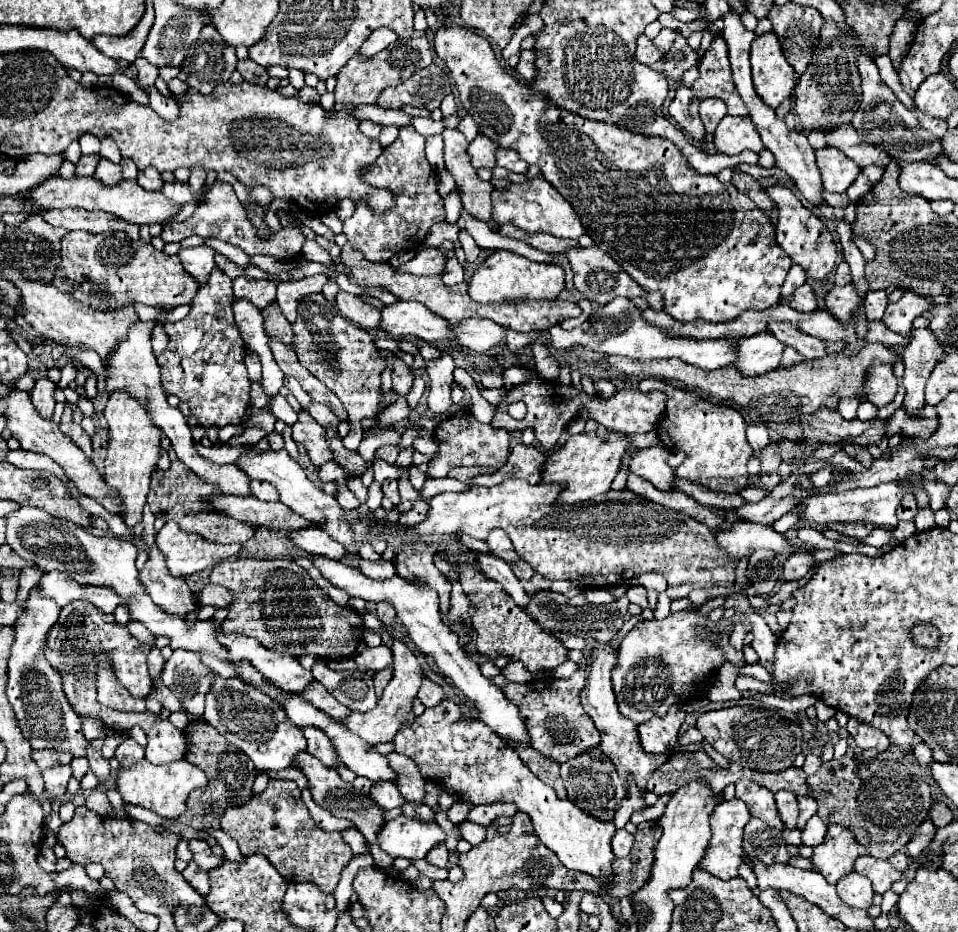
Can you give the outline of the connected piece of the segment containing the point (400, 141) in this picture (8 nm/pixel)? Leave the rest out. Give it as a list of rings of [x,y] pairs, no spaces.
[[[405,125],[399,129],[395,143],[383,149],[381,157],[365,171],[365,181],[375,187],[385,187],[397,193],[397,205],[385,215],[361,215],[355,211],[343,221],[343,233],[351,245],[369,261],[387,261],[403,249],[419,249],[433,223],[445,219],[443,199],[437,195],[437,177],[425,157],[425,137],[415,127]]]

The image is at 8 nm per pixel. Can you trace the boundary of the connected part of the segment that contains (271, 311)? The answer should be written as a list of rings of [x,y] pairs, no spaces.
[[[277,301],[269,303],[269,305],[267,305],[265,309],[261,309],[259,313],[261,313],[263,319],[265,319],[263,325],[265,325],[265,333],[267,333],[267,337],[273,337],[273,339],[283,341],[285,345],[293,347],[293,343],[295,343],[295,335],[293,335],[293,331],[291,331],[291,323],[283,317],[283,313],[281,313]]]

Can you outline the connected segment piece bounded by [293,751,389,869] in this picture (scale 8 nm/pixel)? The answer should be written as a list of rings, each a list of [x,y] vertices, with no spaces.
[[[307,751],[297,753],[295,759],[293,759],[293,763],[305,773],[305,777],[307,777],[307,781],[309,781],[309,789],[311,789],[313,801],[315,801],[319,807],[323,807],[323,809],[329,809],[335,817],[351,819],[351,821],[355,823],[355,827],[363,833],[363,837],[367,839],[367,843],[371,845],[371,853],[373,853],[373,859],[375,859],[377,867],[387,869],[387,867],[389,867],[389,857],[387,857],[387,853],[383,853],[383,851],[375,845],[375,833],[379,831],[379,825],[383,823],[383,811],[381,811],[375,803],[371,803],[369,797],[359,795],[359,793],[353,789],[353,785],[345,783],[345,781],[339,777],[337,771],[327,769],[319,759],[315,759],[313,755],[309,755]]]

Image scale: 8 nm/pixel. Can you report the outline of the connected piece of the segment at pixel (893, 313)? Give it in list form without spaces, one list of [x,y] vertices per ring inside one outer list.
[[[911,289],[903,293],[903,297],[897,303],[889,303],[887,311],[883,315],[883,323],[893,329],[895,333],[909,335],[913,327],[913,319],[919,317],[923,311],[931,311],[935,307],[929,297],[923,297]]]

